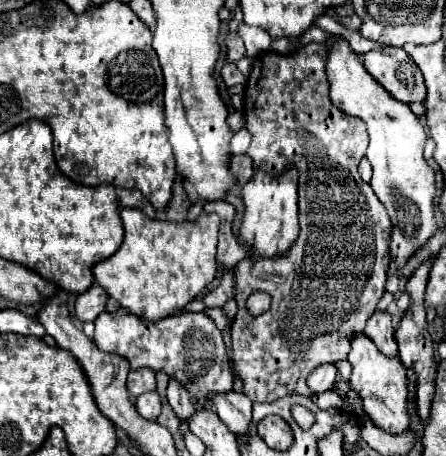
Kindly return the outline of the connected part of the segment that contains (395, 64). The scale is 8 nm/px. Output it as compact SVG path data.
M383 46L371 50L363 54L363 66L395 100L405 104L425 100L423 76L403 48Z

